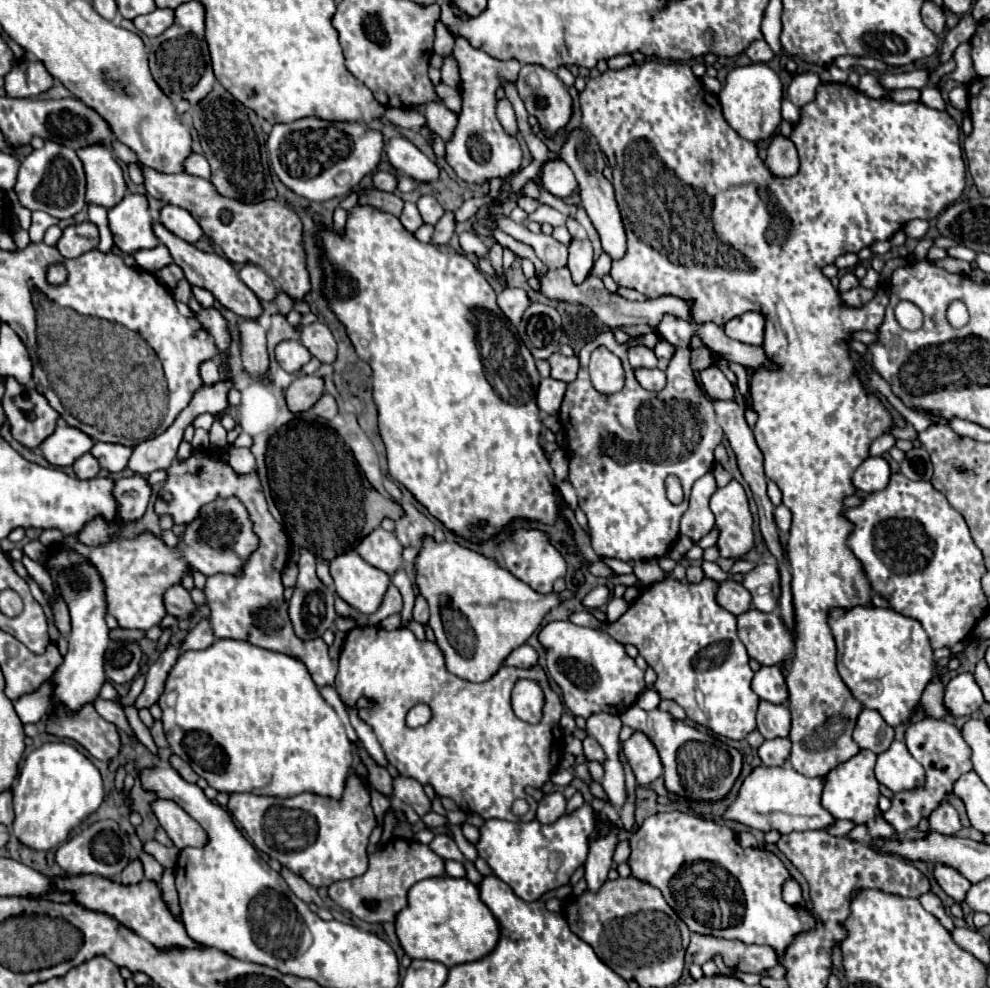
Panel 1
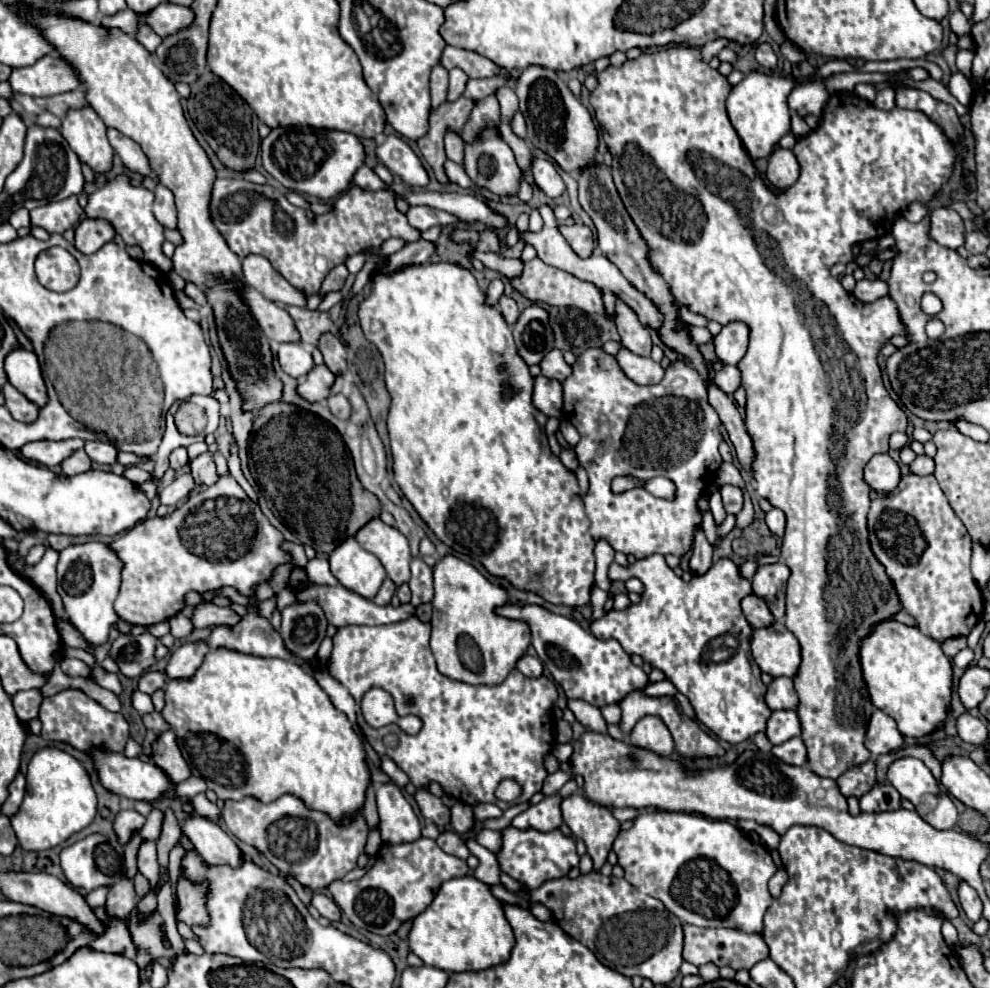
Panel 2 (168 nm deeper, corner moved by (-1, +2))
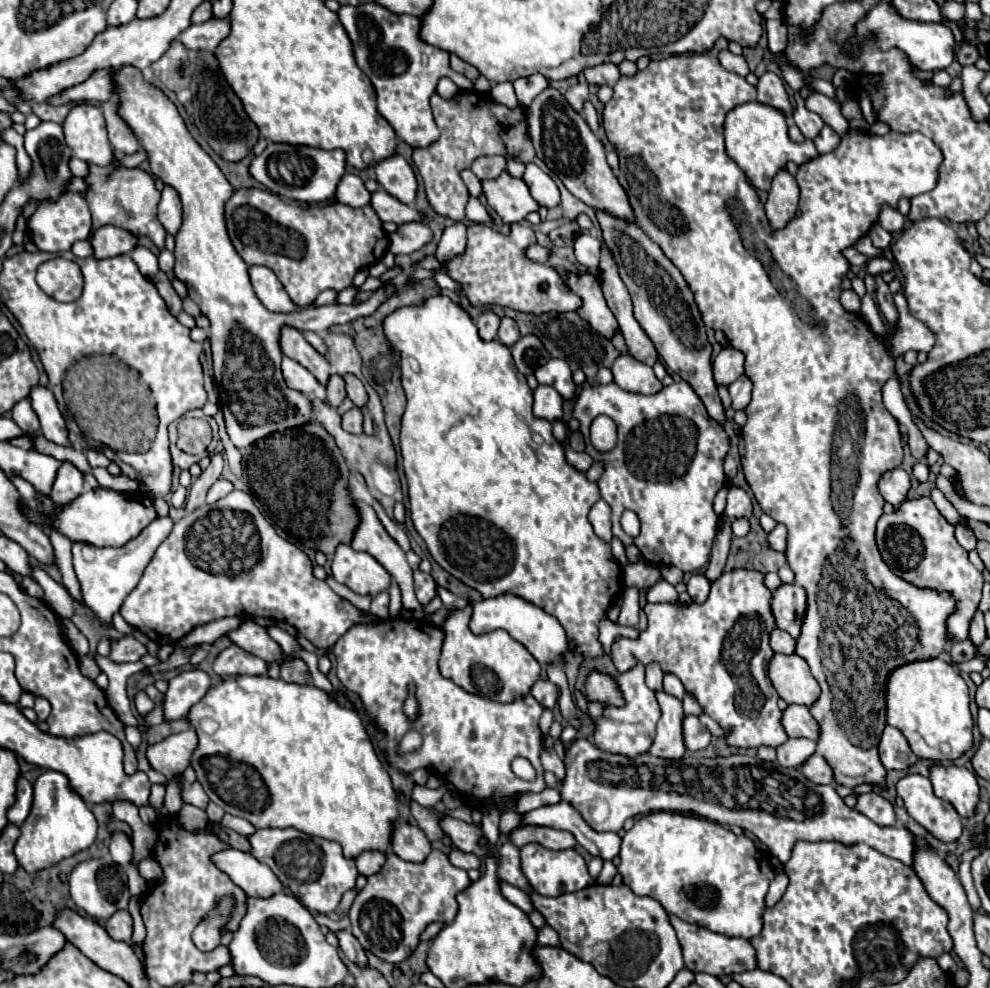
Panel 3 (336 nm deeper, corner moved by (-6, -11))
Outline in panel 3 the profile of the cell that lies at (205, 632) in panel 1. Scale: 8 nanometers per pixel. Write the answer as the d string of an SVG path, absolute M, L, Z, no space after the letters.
M202 670L182 672L170 680L168 692L164 696L164 720L180 720L190 712L190 708L202 700L210 688L210 678Z

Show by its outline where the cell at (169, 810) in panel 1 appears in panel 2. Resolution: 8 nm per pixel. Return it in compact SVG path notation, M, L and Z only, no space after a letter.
M189 817L181 823L181 835L187 837L193 849L213 865L241 865L241 849L213 821L205 817Z

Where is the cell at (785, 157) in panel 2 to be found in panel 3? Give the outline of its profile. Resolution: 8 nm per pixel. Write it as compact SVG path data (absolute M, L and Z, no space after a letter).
M780 170L772 180L766 200L766 218L774 230L784 228L794 218L798 210L798 196L800 190L796 178L788 170Z

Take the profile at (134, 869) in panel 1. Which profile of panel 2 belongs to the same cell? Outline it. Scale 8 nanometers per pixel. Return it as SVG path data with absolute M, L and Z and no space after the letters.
M121 877L111 889L109 889L109 895L107 895L107 913L113 915L113 917L129 917L129 913L133 911L135 907L135 883L133 879L127 879L127 877Z

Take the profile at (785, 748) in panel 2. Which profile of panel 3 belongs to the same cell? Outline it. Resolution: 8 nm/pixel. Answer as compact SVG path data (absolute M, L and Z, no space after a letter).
M814 754L810 756L802 766L800 772L812 780L814 784L834 784L834 770L830 768L830 764L826 764L826 760L822 760L822 756Z

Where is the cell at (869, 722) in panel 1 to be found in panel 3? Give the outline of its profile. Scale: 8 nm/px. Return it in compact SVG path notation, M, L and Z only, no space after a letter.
M886 726L880 740L880 760L886 770L906 770L918 758L910 750L904 734L894 726Z

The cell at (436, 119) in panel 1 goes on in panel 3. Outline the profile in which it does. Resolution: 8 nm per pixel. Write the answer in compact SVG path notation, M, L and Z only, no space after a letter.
M464 170L462 172L462 180L464 180L464 184L468 186L468 192L470 192L470 196L480 196L482 194L482 184L480 184L480 180L470 172L470 170Z

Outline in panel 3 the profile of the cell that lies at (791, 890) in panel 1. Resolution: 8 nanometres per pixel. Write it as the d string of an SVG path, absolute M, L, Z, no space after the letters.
M778 872L776 878L770 882L770 890L766 894L766 906L774 906L786 892L786 886L788 886L788 876L784 872Z

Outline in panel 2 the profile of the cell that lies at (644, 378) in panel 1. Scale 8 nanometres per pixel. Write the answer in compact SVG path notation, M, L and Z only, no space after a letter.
M625 347L617 353L617 359L619 359L619 365L625 371L625 375L629 379L633 379L637 385L655 385L663 379L663 369L653 359L639 357Z

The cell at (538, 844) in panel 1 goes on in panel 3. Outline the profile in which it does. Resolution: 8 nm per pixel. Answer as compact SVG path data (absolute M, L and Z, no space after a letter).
M526 844L520 848L520 858L522 858L522 872L530 880L530 886L542 896L560 896L560 894L576 892L594 884L594 878L586 870L584 858L576 850L554 852L540 844Z

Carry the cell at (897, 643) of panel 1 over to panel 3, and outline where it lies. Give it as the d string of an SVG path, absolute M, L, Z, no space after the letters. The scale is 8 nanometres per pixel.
M942 658L904 664L888 678L888 724L898 728L912 752L924 760L956 760L972 748L974 720L970 714L968 686Z

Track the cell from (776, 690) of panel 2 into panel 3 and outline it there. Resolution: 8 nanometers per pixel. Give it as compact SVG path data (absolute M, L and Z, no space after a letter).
M798 704L788 706L782 716L782 726L790 738L818 740L818 736L820 736L818 722L812 718L812 714L806 706L798 706Z

